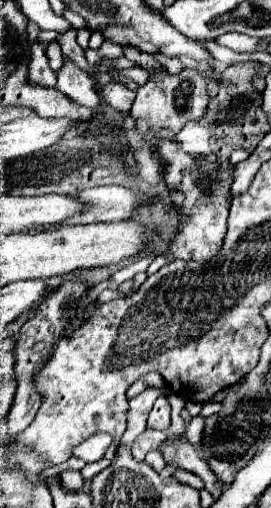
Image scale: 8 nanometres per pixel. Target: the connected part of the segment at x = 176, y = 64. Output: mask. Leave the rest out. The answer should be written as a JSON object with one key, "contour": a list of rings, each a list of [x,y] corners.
{"contour":[[[154,52],[152,58],[154,58],[156,62],[160,62],[171,74],[177,74],[185,68],[178,58],[170,58],[170,56],[162,54],[162,52]]]}

